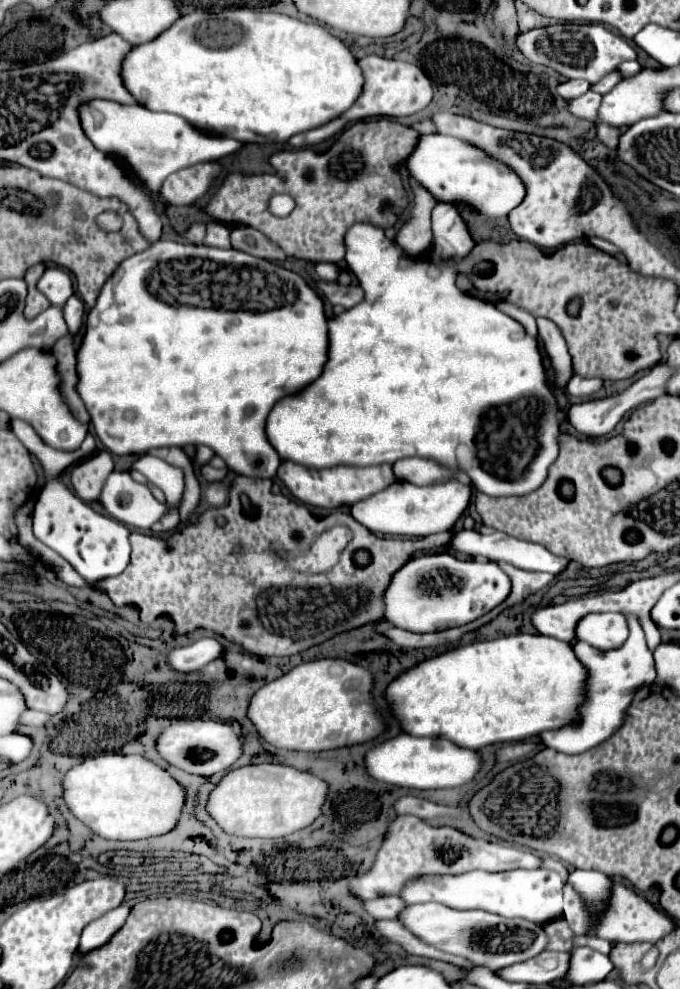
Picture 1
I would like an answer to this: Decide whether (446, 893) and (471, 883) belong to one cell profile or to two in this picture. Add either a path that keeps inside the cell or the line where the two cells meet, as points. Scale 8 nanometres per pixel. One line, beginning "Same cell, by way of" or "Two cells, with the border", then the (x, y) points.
Same cell, by way of (458, 891)

